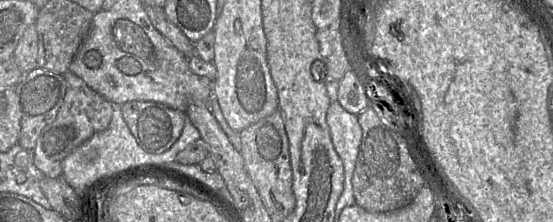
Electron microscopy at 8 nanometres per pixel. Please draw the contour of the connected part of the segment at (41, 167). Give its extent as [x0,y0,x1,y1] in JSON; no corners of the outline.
[33,70,113,177]

